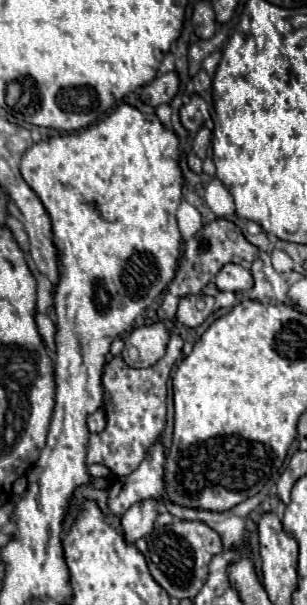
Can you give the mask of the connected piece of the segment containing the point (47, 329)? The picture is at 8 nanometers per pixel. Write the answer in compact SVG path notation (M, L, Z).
M37 315L37 327L47 347L55 347L55 323L47 315Z

